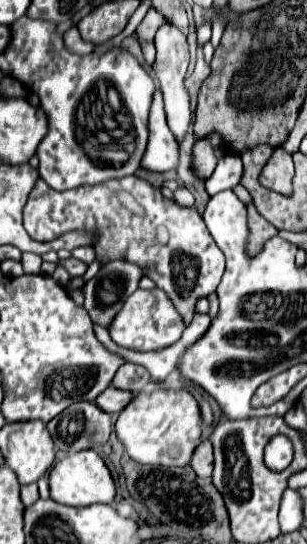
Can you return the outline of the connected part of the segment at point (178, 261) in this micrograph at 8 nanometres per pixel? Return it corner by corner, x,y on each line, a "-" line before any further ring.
41,177
37,179
29,201
23,209
23,223
27,233
37,239
37,241
51,241
63,235
65,231
75,231
75,229
97,229
99,239
97,239
97,259
107,261
113,259
127,259
137,263
139,267
145,269
147,277
151,277
161,291
167,293
167,297
173,301
177,307
177,313
185,319
185,325
193,321
195,315
195,303
201,297
211,295
225,271
225,257
221,249
213,243
213,237
209,235
201,215
195,211
195,207
181,207
175,201
169,201
161,195
159,187
149,185
143,179
137,177
125,177
125,179
109,179
101,185
89,185
89,187
77,187
69,191
55,191
51,189

